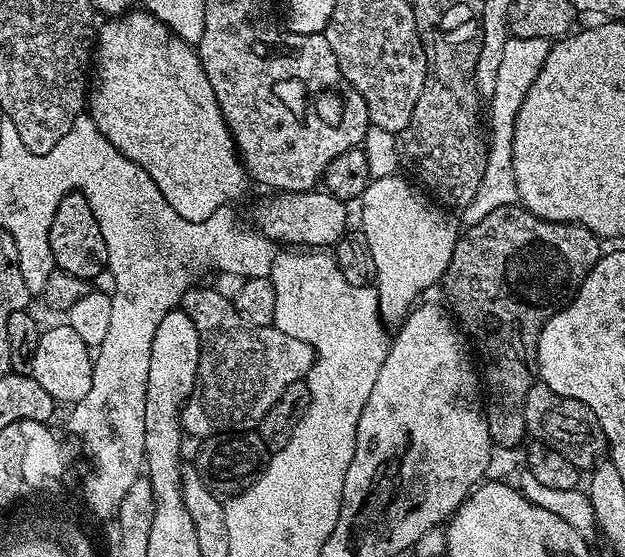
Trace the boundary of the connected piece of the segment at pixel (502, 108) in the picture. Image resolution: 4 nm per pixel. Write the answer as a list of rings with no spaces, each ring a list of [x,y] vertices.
[[[512,37],[506,43],[506,52],[502,54],[502,63],[498,66],[498,79],[494,86],[494,95],[486,105],[486,125],[492,128],[492,141],[487,142],[488,162],[482,175],[482,183],[478,187],[476,200],[470,202],[462,211],[465,226],[478,223],[490,215],[490,211],[498,211],[498,207],[515,205],[520,200],[518,183],[514,183],[512,156],[514,155],[514,123],[518,115],[518,107],[522,107],[522,99],[526,99],[526,91],[538,79],[538,71],[542,71],[542,63],[546,63],[550,45],[545,38],[522,39]]]

